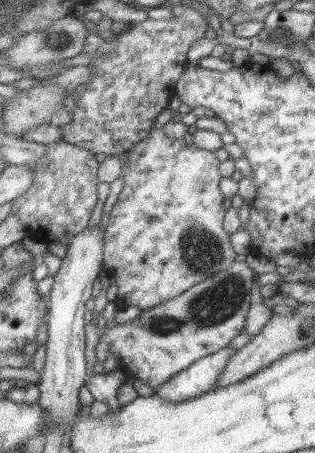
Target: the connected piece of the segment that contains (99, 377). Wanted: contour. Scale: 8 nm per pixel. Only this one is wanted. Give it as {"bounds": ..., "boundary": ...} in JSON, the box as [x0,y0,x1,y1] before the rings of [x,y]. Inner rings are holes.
{"bounds":[86,361,131,412],"boundary":[[[116,361],[110,372],[91,372],[86,386],[91,390],[94,398],[108,402],[111,412],[118,412],[123,404],[118,400],[118,390],[126,382],[130,382],[131,375],[125,367],[120,368],[121,361]]]}

